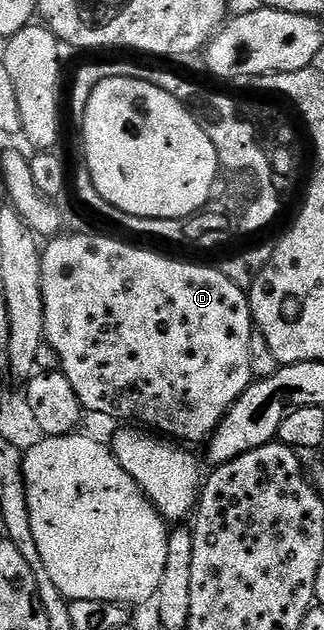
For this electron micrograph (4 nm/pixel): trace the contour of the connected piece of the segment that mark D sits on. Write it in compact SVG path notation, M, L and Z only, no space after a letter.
M59 233L41 247L45 343L55 349L62 375L68 380L68 384L72 384L83 411L90 413L91 410L106 418L119 418L122 421L119 423L137 424L182 444L205 443L224 420L232 404L236 404L236 400L240 400L242 393L250 387L254 378L250 349L256 327L247 291L236 288L236 284L232 284L232 280L228 280L228 276L224 276L221 269L215 267L213 270L210 266L197 266L194 262L177 262L176 259L165 258L154 250L141 250L138 246L105 238L102 234L66 233Z

